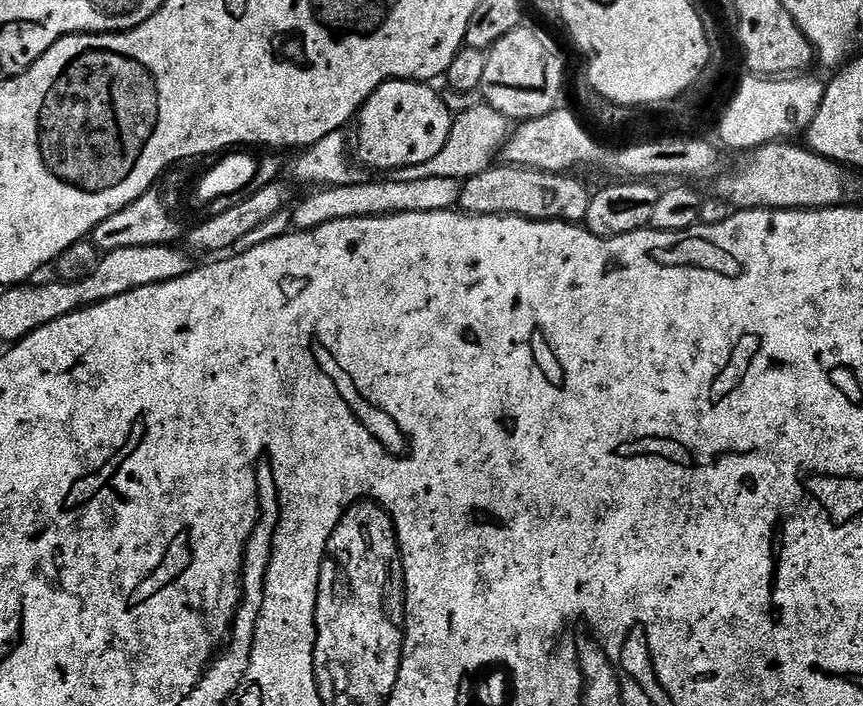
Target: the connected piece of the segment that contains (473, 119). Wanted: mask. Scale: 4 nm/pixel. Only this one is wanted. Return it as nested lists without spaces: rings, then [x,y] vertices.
[[[477,102],[473,108],[466,109],[460,117],[457,115],[453,119],[446,146],[442,146],[442,150],[438,154],[429,161],[416,166],[393,168],[389,172],[388,178],[399,183],[418,182],[419,179],[429,178],[454,178],[463,182],[474,174],[482,174],[487,168],[493,167],[494,161],[501,155],[509,135],[510,121],[489,104]]]

